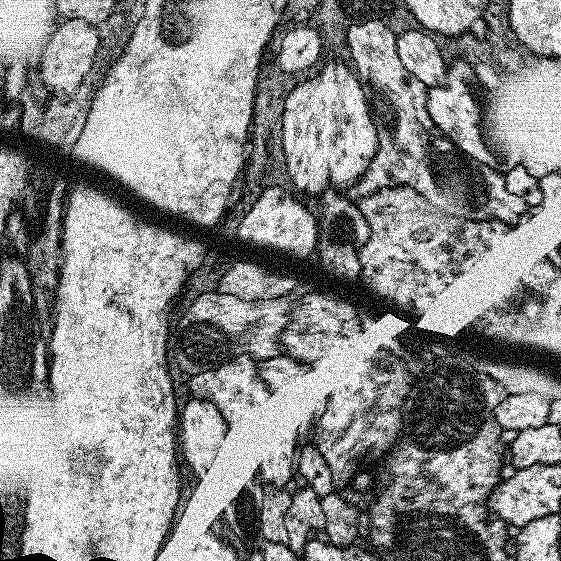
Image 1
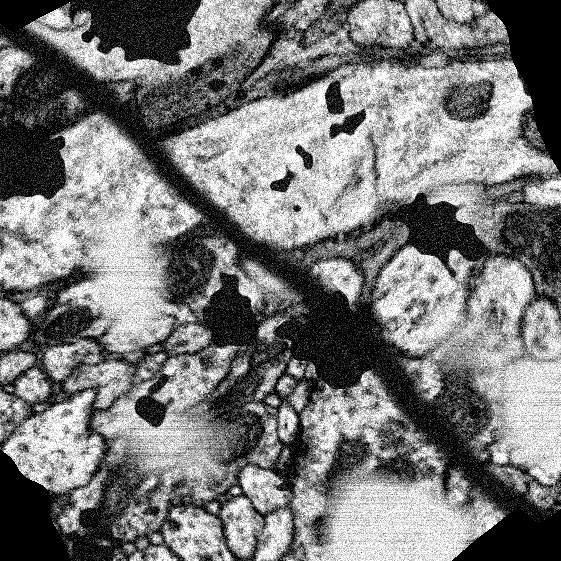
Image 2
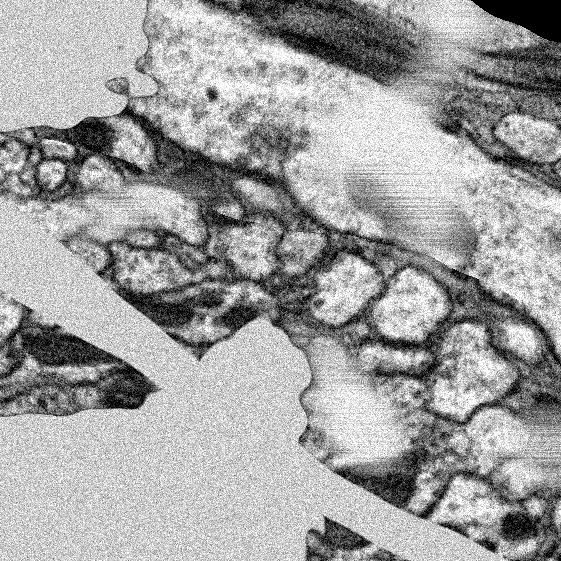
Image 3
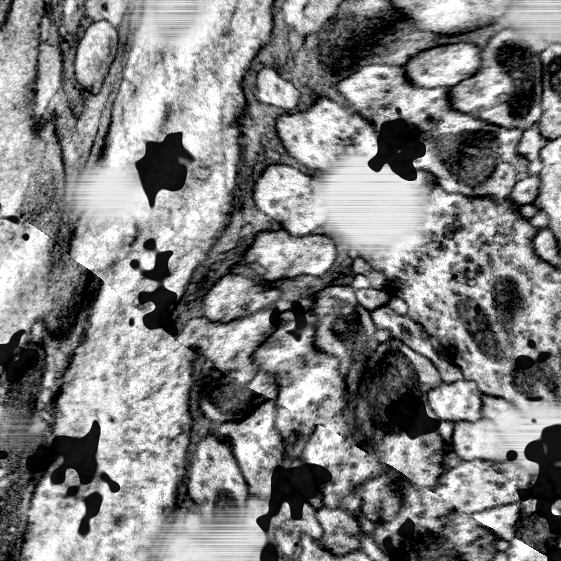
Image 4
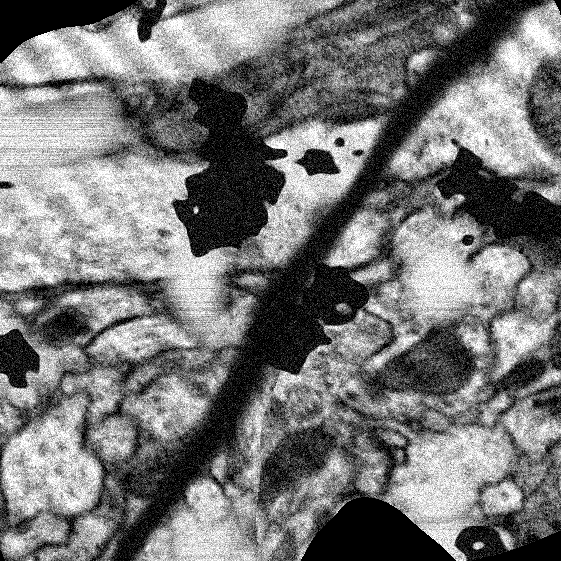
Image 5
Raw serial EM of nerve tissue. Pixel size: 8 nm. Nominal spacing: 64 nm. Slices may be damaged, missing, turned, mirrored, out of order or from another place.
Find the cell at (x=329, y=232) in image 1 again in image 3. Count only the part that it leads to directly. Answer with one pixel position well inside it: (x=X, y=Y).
(x=373, y=356)

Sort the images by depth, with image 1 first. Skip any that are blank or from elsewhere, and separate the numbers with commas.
1, 4, 2, 5, 3

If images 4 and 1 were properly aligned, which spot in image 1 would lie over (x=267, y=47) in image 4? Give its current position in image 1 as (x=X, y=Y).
(x=293, y=4)

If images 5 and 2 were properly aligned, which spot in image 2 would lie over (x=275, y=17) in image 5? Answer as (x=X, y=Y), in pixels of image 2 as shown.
(x=225, y=18)

